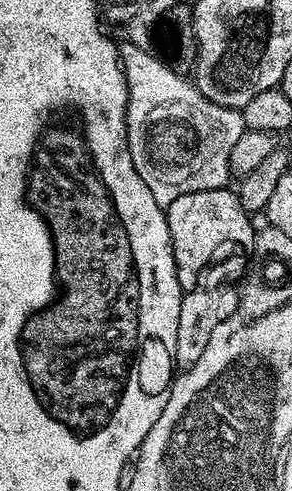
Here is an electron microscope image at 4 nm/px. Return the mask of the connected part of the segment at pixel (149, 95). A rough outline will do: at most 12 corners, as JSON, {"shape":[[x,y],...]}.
{"shape":[[130,40],[127,143],[153,200],[221,190],[245,127]]}

